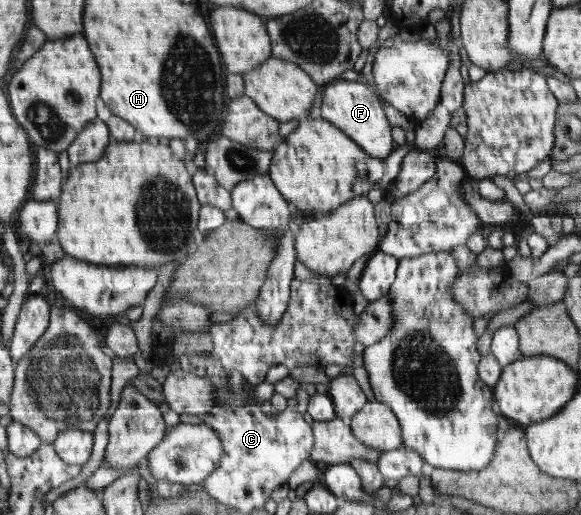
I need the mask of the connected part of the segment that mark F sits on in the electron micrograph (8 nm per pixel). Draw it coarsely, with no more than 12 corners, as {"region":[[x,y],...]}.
{"region":[[367,84],[323,86],[321,118],[372,157],[395,148],[391,124]]}

